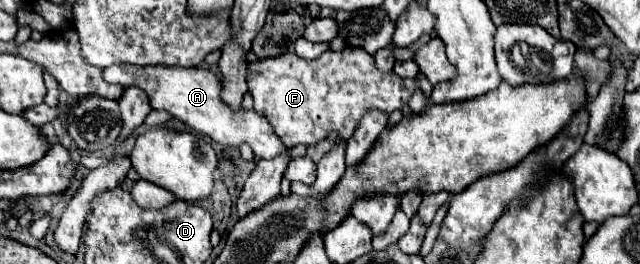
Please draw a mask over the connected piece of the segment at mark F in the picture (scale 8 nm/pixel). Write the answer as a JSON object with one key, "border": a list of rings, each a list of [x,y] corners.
{"border":[[[327,49],[317,59],[303,59],[297,53],[257,59],[247,65],[247,87],[255,111],[267,117],[275,135],[287,147],[295,147],[299,143],[315,145],[329,131],[349,139],[365,109],[379,109],[383,113],[401,109],[417,85],[411,79],[397,77],[393,71],[381,73],[375,69],[373,55],[363,49]]]}

